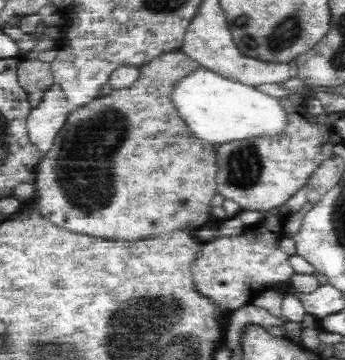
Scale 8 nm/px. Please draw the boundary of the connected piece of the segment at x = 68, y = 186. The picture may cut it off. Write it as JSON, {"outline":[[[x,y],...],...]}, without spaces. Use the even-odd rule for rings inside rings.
{"outline":[[[182,49],[163,53],[160,57],[152,59],[152,61],[144,64],[142,69],[139,69],[140,77],[131,86],[128,86],[126,89],[113,90],[107,96],[96,97],[96,99],[89,101],[86,105],[74,108],[68,114],[68,119],[66,119],[64,125],[59,129],[52,148],[48,150],[48,153],[43,154],[36,166],[35,184],[38,186],[38,194],[35,200],[44,216],[61,228],[69,229],[74,233],[99,237],[104,240],[136,242],[184,231],[188,231],[188,234],[195,236],[197,231],[202,229],[212,219],[212,197],[218,194],[218,182],[216,181],[218,166],[214,161],[214,147],[208,145],[207,142],[204,143],[204,141],[192,137],[193,133],[168,101],[167,91],[170,84],[178,76],[194,69],[197,65]]]}

